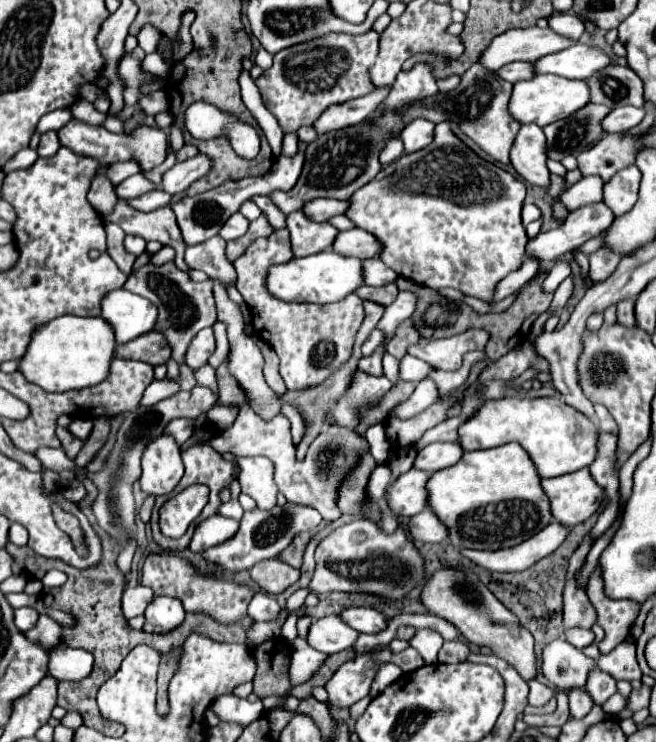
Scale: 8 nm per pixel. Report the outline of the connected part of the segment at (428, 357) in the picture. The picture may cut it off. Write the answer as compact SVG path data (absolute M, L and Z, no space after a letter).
M474 328L446 340L420 338L418 344L408 348L408 354L428 362L436 370L458 370L462 366L462 356L472 350L484 350L486 340L488 334Z

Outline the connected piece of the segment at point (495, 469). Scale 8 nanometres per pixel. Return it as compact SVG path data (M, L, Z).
M516 442L492 450L464 452L458 464L434 472L432 478L428 480L428 504L438 514L438 518L448 526L450 530L448 542L456 548L472 548L472 550L512 548L516 544L522 544L530 536L538 534L552 522L550 500L542 490L536 466L528 456L528 452Z

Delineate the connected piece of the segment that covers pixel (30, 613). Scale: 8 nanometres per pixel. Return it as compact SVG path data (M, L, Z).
M18 608L14 612L14 622L22 632L26 632L26 630L34 628L34 624L38 622L38 612L34 608Z

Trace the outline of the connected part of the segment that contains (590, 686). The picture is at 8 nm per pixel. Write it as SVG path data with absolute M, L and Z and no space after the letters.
M598 668L590 674L590 680L586 682L586 690L592 696L594 704L604 704L612 694L616 694L616 682L610 674L598 672Z

